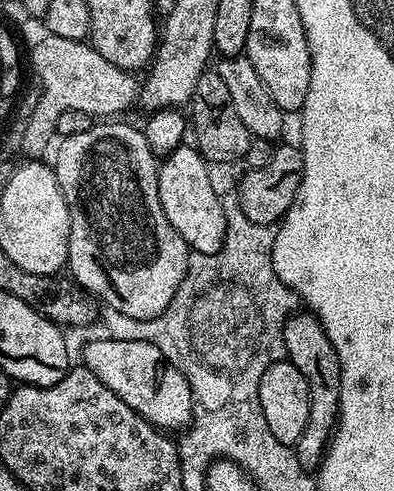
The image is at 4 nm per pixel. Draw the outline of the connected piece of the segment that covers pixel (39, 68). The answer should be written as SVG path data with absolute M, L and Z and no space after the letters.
M42 35L42 38L35 43L34 50L28 53L28 65L29 68L30 65L34 68L38 75L38 85L43 89L40 101L32 109L32 116L28 120L28 126L22 140L21 154L29 160L41 160L46 155L44 153L48 147L53 146L57 136L56 122L64 111L80 109L93 117L100 117L100 115L116 117L133 104L136 105L140 97L140 83L135 79L137 76L129 70L116 67L116 63L108 63L108 59L104 59L104 55L97 53L94 46L86 41L73 41L72 39Z

